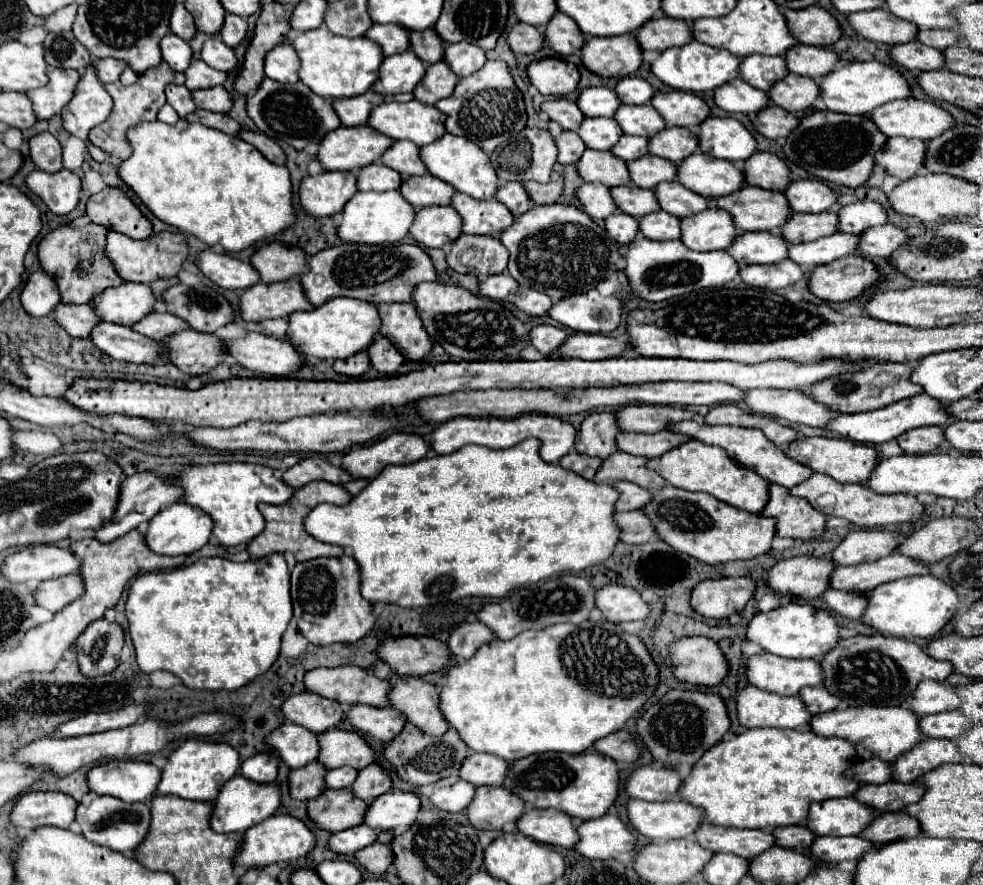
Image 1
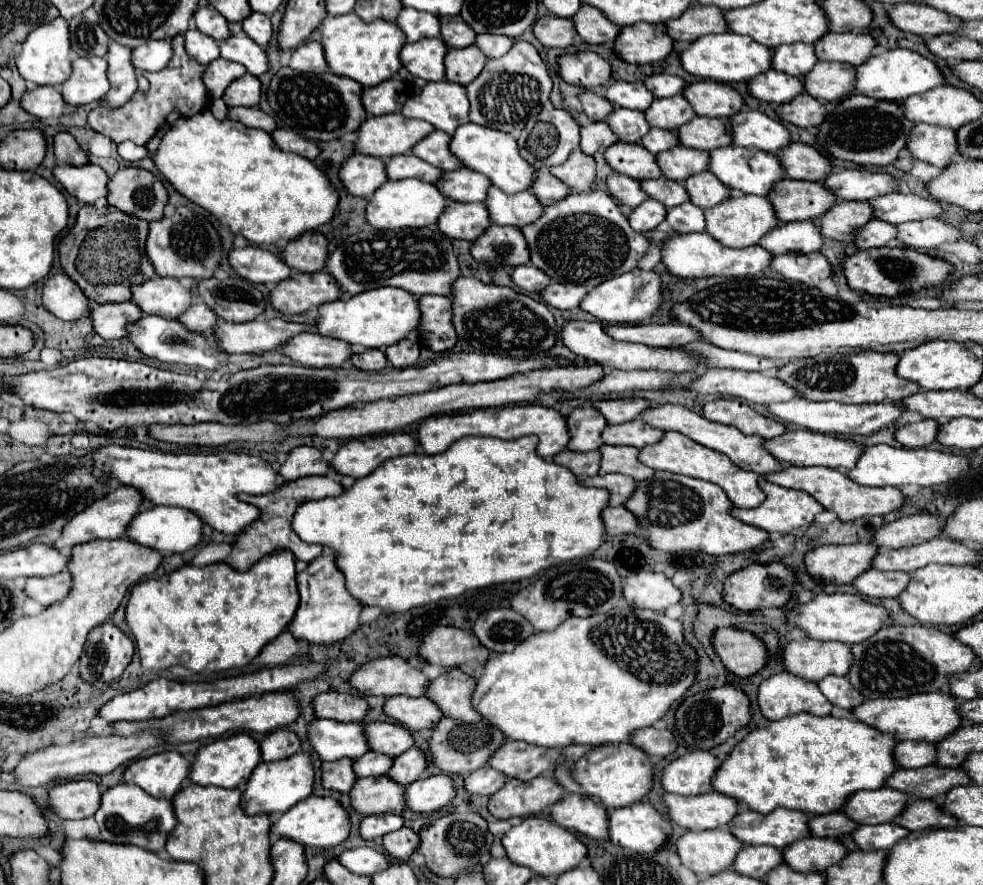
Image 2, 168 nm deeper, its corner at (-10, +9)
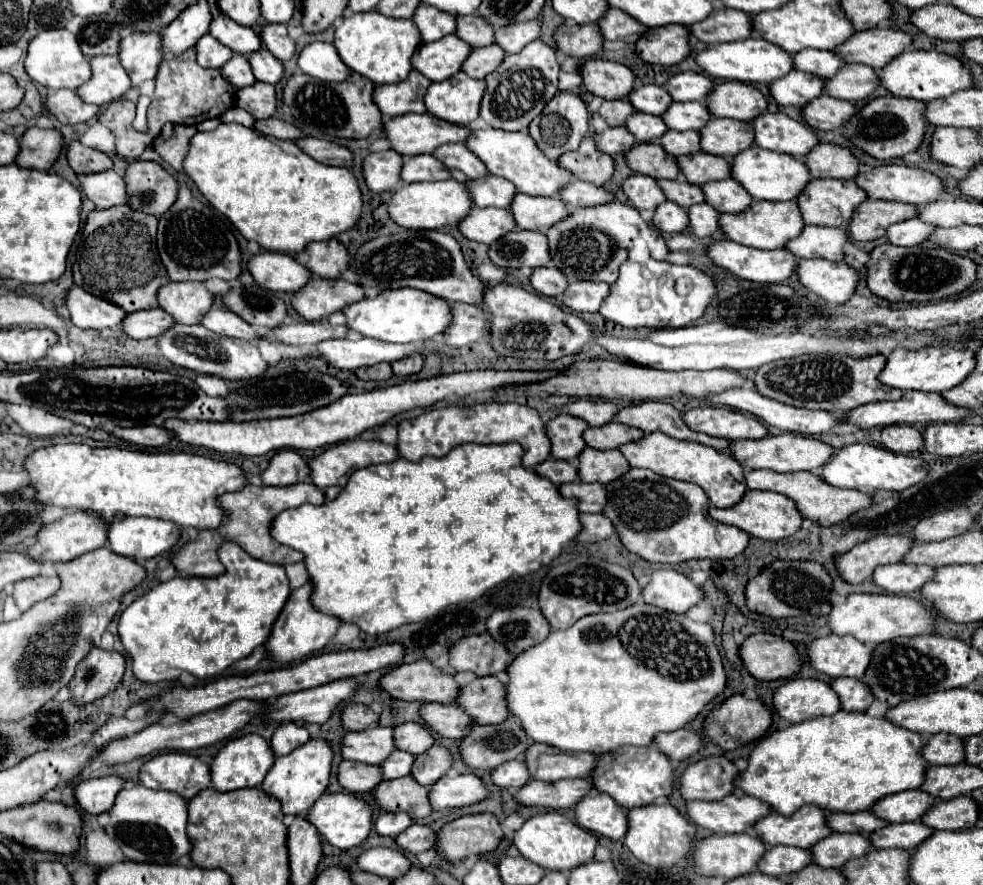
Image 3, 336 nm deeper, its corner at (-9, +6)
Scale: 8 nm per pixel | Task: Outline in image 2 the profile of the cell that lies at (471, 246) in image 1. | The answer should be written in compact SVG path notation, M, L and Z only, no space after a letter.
M491 225L481 239L473 243L471 255L477 261L501 267L517 267L529 263L529 245L519 227Z

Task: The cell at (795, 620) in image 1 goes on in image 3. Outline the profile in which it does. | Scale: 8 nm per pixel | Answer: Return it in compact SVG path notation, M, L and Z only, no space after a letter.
M852 594L842 604L832 604L826 614L826 626L836 636L854 636L864 644L880 644L900 636L916 636L924 632L932 632L932 616L930 608L922 602L912 600L908 596L892 596L892 594Z

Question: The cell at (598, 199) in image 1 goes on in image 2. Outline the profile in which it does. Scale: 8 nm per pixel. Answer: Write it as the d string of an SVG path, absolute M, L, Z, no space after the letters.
M613 173L609 179L607 179L607 185L609 185L609 193L623 205L635 209L639 207L643 201L647 201L647 193L641 189L639 181L627 177L627 175L621 175L621 173Z

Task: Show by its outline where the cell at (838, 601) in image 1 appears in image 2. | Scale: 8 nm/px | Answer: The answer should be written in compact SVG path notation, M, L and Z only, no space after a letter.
M869 569L859 579L853 581L855 589L869 597L869 599L885 599L885 597L899 597L899 591L903 591L911 581L911 575L905 571L879 571Z

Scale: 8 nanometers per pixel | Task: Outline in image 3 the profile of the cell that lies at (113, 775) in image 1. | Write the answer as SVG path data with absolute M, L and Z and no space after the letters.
M166 752L142 764L138 780L152 790L170 790L190 800L210 786L210 768L196 756Z

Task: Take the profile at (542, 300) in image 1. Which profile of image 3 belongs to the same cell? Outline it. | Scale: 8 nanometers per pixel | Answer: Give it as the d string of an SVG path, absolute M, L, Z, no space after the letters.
M572 282L560 296L562 304L572 312L598 312L610 286L604 282Z

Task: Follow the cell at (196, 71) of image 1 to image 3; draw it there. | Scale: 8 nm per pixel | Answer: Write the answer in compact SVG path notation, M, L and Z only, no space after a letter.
M234 54L230 58L230 62L226 62L220 72L224 74L224 78L232 84L232 86L238 86L238 88L244 88L244 86L250 86L256 82L252 70L250 70L250 64L246 60L246 56L242 54Z

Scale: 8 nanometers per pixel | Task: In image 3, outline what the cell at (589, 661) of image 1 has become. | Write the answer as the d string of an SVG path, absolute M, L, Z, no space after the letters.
M644 602L632 604L632 606L612 612L612 614L590 614L566 630L552 630L544 642L518 654L506 672L508 672L508 682L506 682L508 712L520 720L520 726L534 742L558 746L560 750L568 750L568 752L592 752L592 754L604 754L604 752L616 750L626 744L648 746L648 744L652 744L652 738L658 732L672 732L672 730L684 728L716 694L720 694L724 690L724 684L726 684L722 658L714 644L714 634L712 634L710 624L700 624L682 614L672 614L672 612L660 610L660 608L644 604Z

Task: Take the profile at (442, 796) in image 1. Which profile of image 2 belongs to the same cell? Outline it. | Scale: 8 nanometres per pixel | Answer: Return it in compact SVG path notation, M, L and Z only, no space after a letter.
M487 765L487 767L467 775L465 789L475 795L493 795L495 791L499 791L505 785L505 781L507 781L507 775L501 775L499 771L495 771L493 767Z

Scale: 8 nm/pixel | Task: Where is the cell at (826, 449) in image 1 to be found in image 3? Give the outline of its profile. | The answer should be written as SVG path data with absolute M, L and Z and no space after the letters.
M798 434L766 436L760 440L736 440L736 442L732 442L730 450L740 464L744 464L748 468L768 468L774 472L798 472L798 470L814 472L834 452L832 446L828 446L816 438L806 438L806 436L798 436Z

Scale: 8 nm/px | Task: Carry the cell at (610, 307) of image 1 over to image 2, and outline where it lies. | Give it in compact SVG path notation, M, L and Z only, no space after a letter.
M629 271L619 277L613 277L599 287L591 289L587 299L583 299L581 309L607 323L641 323L659 313L663 301L663 283L661 275L655 271Z

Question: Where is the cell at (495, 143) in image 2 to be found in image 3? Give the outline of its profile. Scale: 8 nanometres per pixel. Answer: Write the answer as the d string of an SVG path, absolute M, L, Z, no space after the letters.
M494 128L474 130L466 138L466 146L470 146L470 150L474 150L478 158L482 158L490 174L510 180L518 192L528 196L554 196L562 186L572 180L572 174L562 170L556 162L548 160L526 132L504 132Z

